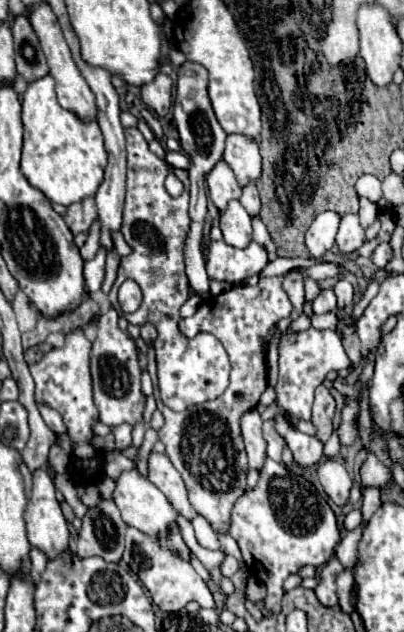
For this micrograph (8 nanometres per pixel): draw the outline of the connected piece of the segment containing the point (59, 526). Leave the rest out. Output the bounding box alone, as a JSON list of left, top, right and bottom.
[25,468,69,558]

